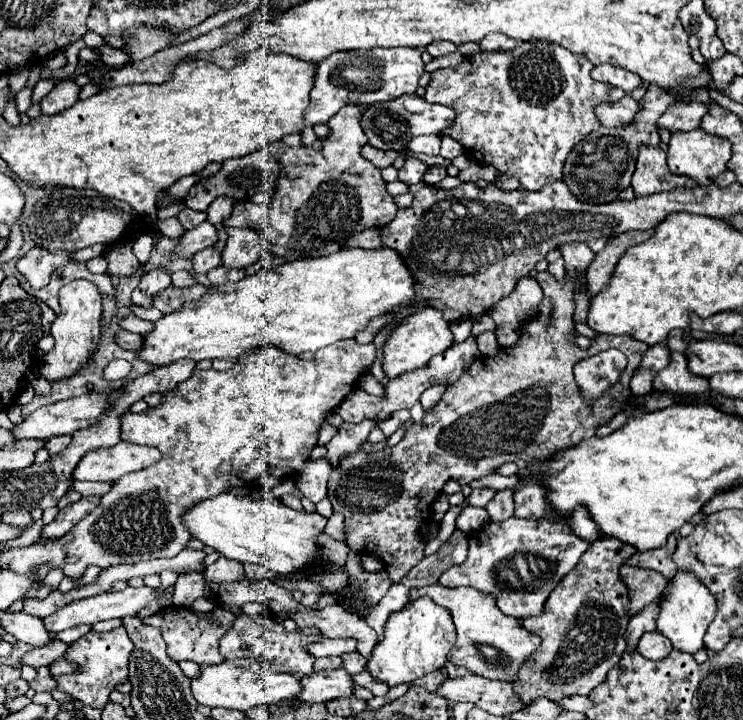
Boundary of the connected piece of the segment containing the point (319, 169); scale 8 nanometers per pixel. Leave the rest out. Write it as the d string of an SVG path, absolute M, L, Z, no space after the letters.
M344 106L332 116L324 148L322 140L304 148L290 148L282 140L268 146L270 154L282 164L276 192L268 204L238 202L228 218L228 226L260 230L270 252L296 260L334 254L348 236L388 224L396 216L398 206L386 192L380 170L360 156L362 146L368 142L360 128L362 112L362 106Z

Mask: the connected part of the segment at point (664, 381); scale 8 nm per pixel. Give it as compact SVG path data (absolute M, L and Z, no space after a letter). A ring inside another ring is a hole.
M672 352L670 354L670 364L654 376L654 390L660 392L672 392L678 396L688 396L694 400L708 400L708 378L694 376L688 372L688 360L682 352Z

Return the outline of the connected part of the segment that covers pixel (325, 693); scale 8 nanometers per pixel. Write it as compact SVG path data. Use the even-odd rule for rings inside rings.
M342 668L310 672L300 680L300 694L296 696L302 702L328 702L340 696L352 696L352 678Z

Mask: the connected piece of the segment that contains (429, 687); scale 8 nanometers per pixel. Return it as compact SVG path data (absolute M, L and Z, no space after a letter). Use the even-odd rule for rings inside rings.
M437 670L423 676L421 679L415 680L410 684L409 688L421 686L429 692L435 692L438 686L446 680L446 678L448 678L448 676L444 675L440 670Z

